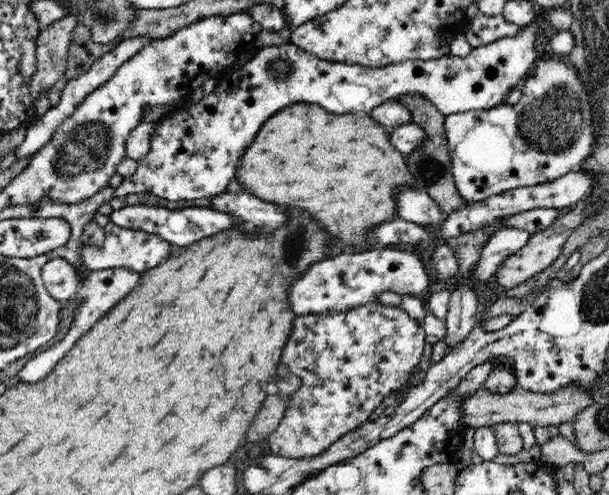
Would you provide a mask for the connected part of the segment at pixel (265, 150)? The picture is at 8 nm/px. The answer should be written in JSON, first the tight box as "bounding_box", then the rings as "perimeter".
{"bounding_box":[234,104,415,248],"perimeter":[[[295,104],[276,112],[264,122],[260,132],[256,134],[256,140],[250,144],[250,148],[244,152],[244,158],[240,160],[240,168],[236,170],[234,178],[238,178],[240,184],[244,184],[254,196],[274,202],[274,204],[286,204],[294,208],[306,210],[312,218],[320,220],[332,236],[342,239],[348,246],[356,248],[371,248],[367,242],[366,234],[386,220],[392,220],[394,216],[394,194],[400,186],[408,184],[415,186],[414,179],[406,170],[404,156],[392,148],[388,134],[380,124],[376,124],[372,118],[356,118],[352,114],[330,114],[324,112],[324,108],[316,104]]]}

